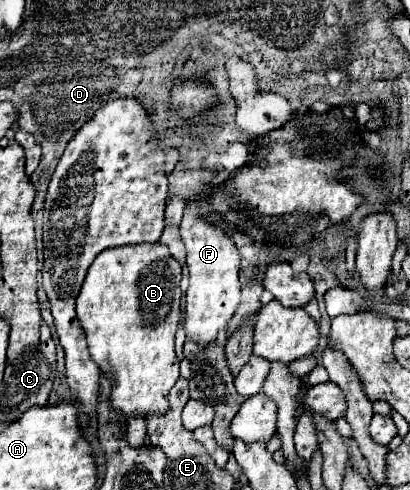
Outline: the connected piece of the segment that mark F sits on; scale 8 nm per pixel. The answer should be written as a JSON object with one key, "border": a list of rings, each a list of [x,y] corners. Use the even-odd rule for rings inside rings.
{"border":[[[187,200],[185,214],[181,220],[181,238],[187,246],[187,266],[189,266],[189,290],[187,290],[187,314],[185,330],[199,346],[213,342],[221,328],[233,318],[239,306],[241,284],[239,284],[239,252],[235,242],[215,224],[201,218],[197,200]]]}

